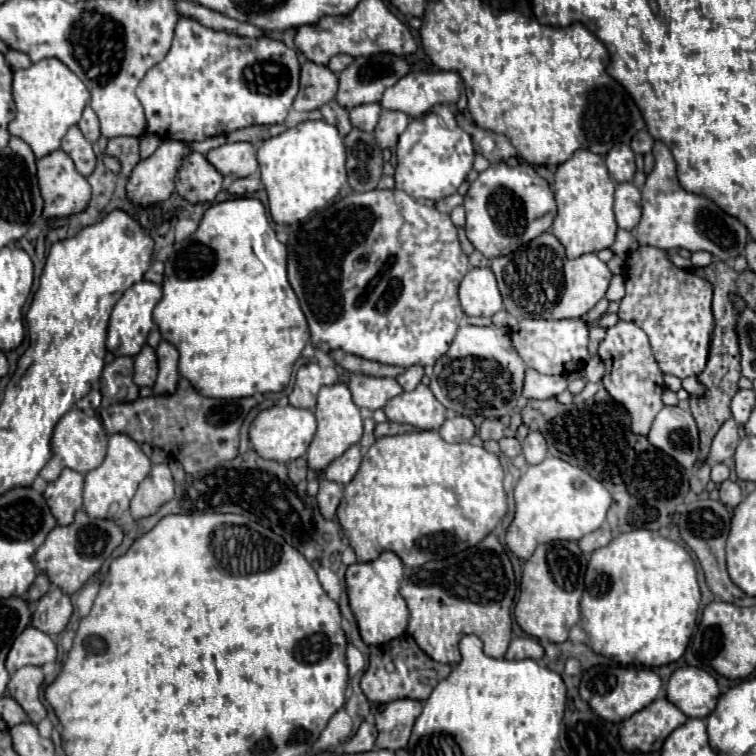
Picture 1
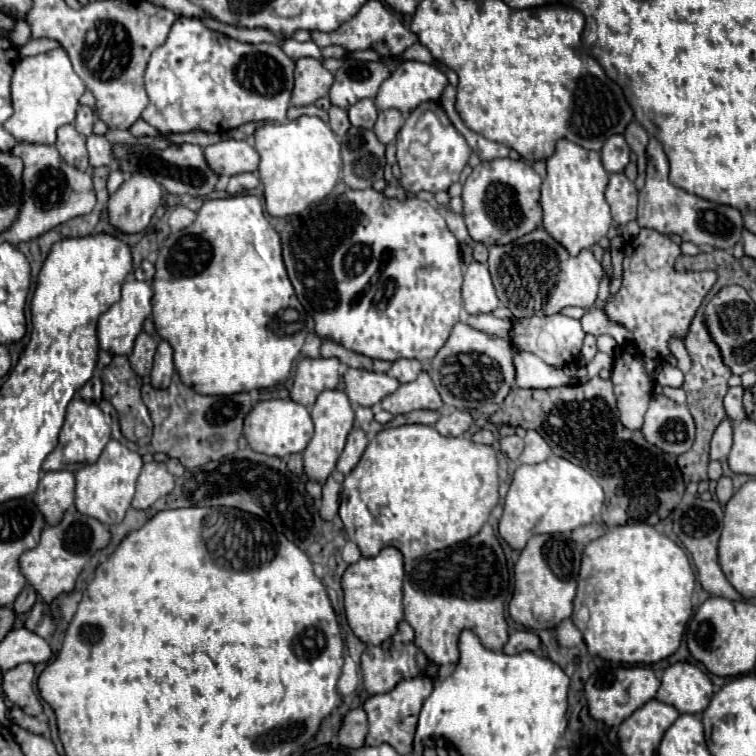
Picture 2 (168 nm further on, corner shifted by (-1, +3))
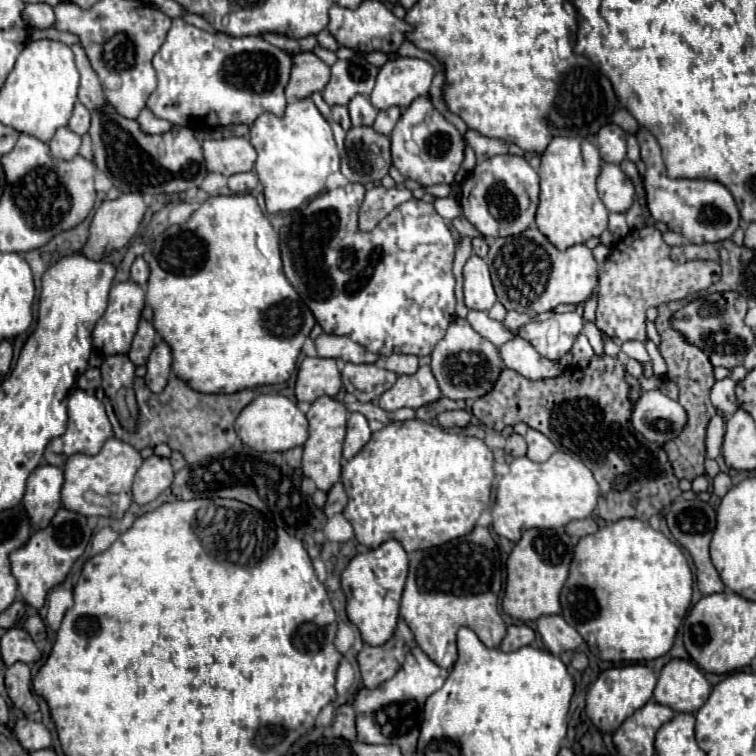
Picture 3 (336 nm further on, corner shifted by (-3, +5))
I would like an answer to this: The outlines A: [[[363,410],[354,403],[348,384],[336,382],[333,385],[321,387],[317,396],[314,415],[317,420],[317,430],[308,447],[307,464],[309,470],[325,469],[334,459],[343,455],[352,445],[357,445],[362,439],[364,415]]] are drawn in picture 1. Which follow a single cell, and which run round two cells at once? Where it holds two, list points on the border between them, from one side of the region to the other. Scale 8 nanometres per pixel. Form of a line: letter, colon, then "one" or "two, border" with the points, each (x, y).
A: one

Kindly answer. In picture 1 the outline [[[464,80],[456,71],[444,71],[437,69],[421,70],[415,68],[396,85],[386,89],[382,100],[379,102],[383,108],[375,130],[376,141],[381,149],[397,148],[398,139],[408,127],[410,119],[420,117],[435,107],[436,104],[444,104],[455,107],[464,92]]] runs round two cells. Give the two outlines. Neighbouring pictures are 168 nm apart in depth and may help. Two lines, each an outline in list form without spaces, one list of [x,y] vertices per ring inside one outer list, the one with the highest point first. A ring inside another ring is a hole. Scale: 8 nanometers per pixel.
[[[415,68],[396,85],[386,89],[382,100],[379,102],[383,109],[400,111],[410,119],[420,117],[435,107],[436,104],[444,104],[455,107],[464,92],[464,80],[456,71],[444,71],[437,69],[421,70]]]
[[[382,109],[375,130],[376,141],[381,149],[397,148],[398,139],[408,127],[410,118],[400,111]]]

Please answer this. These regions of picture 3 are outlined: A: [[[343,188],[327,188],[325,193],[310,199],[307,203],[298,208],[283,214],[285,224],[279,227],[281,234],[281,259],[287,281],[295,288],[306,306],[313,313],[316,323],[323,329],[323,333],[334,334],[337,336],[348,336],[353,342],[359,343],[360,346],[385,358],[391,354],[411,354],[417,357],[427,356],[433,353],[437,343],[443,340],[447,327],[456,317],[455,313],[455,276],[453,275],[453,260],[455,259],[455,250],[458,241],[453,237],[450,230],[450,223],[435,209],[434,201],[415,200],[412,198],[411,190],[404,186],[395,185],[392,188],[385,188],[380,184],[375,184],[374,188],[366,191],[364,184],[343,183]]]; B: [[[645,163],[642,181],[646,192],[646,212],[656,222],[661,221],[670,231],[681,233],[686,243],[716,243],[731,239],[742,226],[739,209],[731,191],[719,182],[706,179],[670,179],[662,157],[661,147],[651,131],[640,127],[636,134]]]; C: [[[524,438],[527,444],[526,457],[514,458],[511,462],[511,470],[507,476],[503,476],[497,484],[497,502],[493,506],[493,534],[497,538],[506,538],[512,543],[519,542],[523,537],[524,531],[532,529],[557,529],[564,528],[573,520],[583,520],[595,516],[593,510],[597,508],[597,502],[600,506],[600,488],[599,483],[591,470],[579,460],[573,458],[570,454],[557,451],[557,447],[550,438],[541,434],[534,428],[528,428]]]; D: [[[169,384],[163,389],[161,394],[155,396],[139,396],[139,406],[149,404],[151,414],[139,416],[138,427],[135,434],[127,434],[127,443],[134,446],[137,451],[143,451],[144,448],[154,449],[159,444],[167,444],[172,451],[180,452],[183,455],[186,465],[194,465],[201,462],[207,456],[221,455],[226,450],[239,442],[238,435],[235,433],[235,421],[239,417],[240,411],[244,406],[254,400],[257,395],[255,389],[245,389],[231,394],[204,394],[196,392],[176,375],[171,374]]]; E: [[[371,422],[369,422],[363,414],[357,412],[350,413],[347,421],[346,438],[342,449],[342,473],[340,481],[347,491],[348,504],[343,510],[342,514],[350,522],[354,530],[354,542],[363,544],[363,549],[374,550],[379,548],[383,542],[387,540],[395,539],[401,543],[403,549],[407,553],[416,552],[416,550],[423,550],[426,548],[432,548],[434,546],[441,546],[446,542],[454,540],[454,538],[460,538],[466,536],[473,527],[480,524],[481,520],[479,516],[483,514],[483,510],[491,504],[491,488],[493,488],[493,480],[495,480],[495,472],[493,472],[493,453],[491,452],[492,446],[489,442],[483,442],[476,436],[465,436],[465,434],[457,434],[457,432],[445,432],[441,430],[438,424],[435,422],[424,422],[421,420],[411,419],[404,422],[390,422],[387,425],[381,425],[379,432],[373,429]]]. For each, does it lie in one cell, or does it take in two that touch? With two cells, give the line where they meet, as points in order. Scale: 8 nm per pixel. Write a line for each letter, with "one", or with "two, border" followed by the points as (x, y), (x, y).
A: two, border (366, 191), (357, 212), (357, 226), (363, 231), (370, 230), (397, 205), (412, 199)
B: one
C: two, border (556, 451), (542, 462), (532, 461), (526, 457)
D: one
E: two, border (373, 429), (366, 443), (352, 457), (343, 462)

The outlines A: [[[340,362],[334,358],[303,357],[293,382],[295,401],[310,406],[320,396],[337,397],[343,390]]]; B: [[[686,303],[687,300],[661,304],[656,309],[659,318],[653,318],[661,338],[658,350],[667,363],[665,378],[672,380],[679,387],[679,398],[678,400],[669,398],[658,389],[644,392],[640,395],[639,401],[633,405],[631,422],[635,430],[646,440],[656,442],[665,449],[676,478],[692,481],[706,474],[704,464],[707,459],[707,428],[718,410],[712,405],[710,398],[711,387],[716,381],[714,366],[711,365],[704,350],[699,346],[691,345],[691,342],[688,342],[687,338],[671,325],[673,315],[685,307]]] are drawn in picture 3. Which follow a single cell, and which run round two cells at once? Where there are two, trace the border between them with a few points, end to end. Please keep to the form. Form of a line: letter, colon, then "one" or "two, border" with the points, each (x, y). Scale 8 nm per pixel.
A: one
B: two, border (677, 401), (686, 411), (686, 424), (677, 437), (665, 442), (661, 446)

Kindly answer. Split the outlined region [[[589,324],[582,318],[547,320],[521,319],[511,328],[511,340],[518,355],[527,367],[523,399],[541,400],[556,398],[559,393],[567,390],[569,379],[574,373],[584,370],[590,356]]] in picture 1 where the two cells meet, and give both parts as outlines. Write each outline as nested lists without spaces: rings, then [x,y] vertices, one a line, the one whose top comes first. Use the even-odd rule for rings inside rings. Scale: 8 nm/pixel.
[[[582,318],[521,319],[510,330],[511,340],[527,368],[544,375],[562,375],[570,378],[576,371],[584,370],[584,365],[588,362],[589,326]]]
[[[527,368],[523,387],[523,399],[524,401],[545,401],[545,399],[556,398],[559,393],[561,394],[567,390],[568,384],[568,377],[544,375],[536,370],[532,370],[532,368]]]

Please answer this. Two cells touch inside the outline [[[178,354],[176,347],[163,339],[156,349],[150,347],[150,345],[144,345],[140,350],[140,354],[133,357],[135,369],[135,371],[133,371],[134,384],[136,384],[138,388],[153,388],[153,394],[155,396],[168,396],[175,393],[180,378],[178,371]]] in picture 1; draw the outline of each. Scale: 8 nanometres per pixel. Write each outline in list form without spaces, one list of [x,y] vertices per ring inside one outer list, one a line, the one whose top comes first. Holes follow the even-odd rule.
[[[163,340],[157,346],[159,371],[153,387],[155,396],[168,396],[176,392],[179,384],[178,351],[172,343]]]
[[[144,345],[140,354],[133,357],[134,369],[133,381],[138,388],[153,388],[159,371],[158,356],[156,350],[150,345]]]

